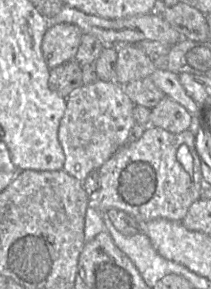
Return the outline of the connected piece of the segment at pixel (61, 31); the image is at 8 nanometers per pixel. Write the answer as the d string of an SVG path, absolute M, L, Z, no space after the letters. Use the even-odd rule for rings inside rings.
M51 24L42 40L42 54L49 69L54 69L74 60L81 44L83 33L72 24Z

